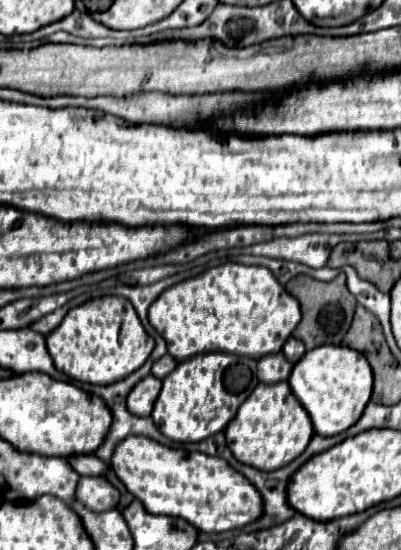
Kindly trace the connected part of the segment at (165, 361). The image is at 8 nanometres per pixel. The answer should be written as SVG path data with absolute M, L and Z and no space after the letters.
M163 355L159 361L153 363L151 373L153 373L155 377L159 377L159 379L165 379L175 367L177 367L177 361L175 361L171 355Z

